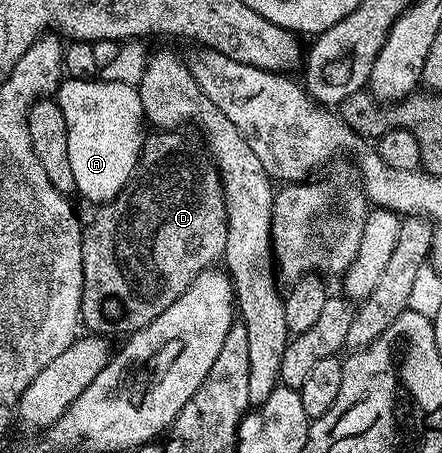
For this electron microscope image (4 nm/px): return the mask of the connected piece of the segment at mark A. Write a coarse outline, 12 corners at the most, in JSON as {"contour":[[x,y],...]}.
{"contour":[[64,79],[75,192],[94,206],[130,182],[145,139],[138,87]]}

